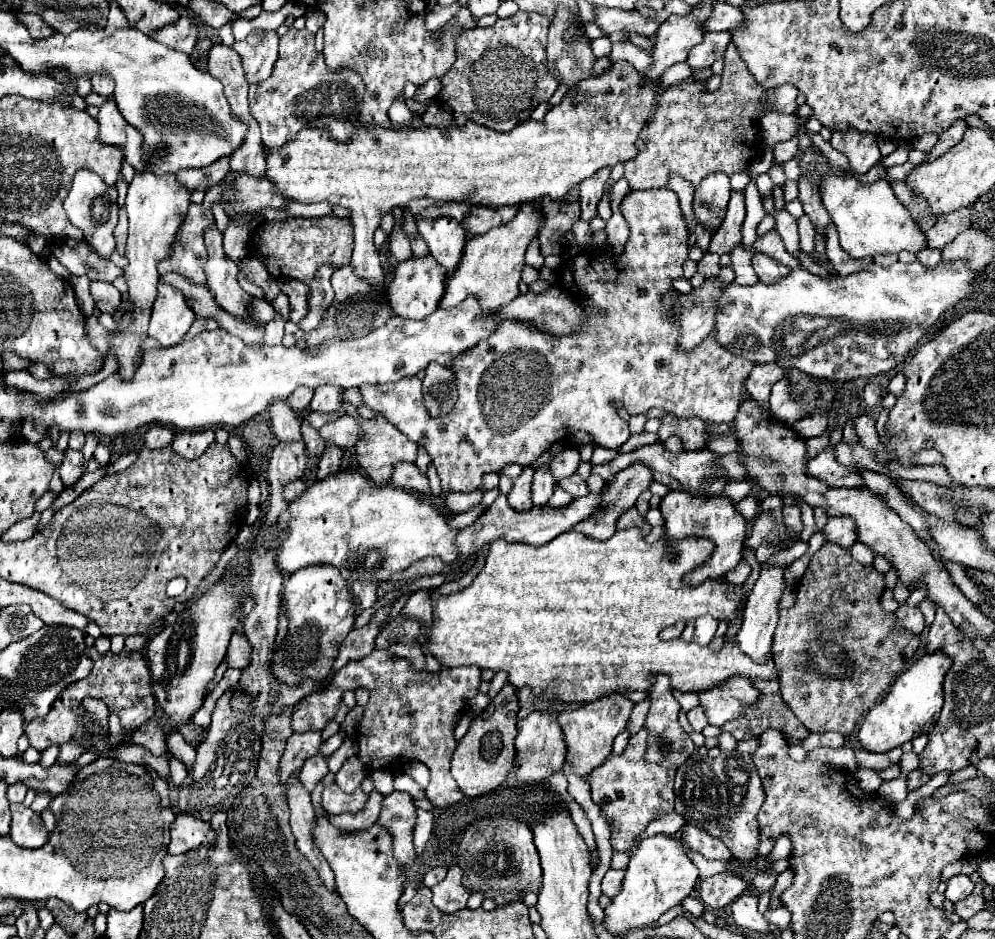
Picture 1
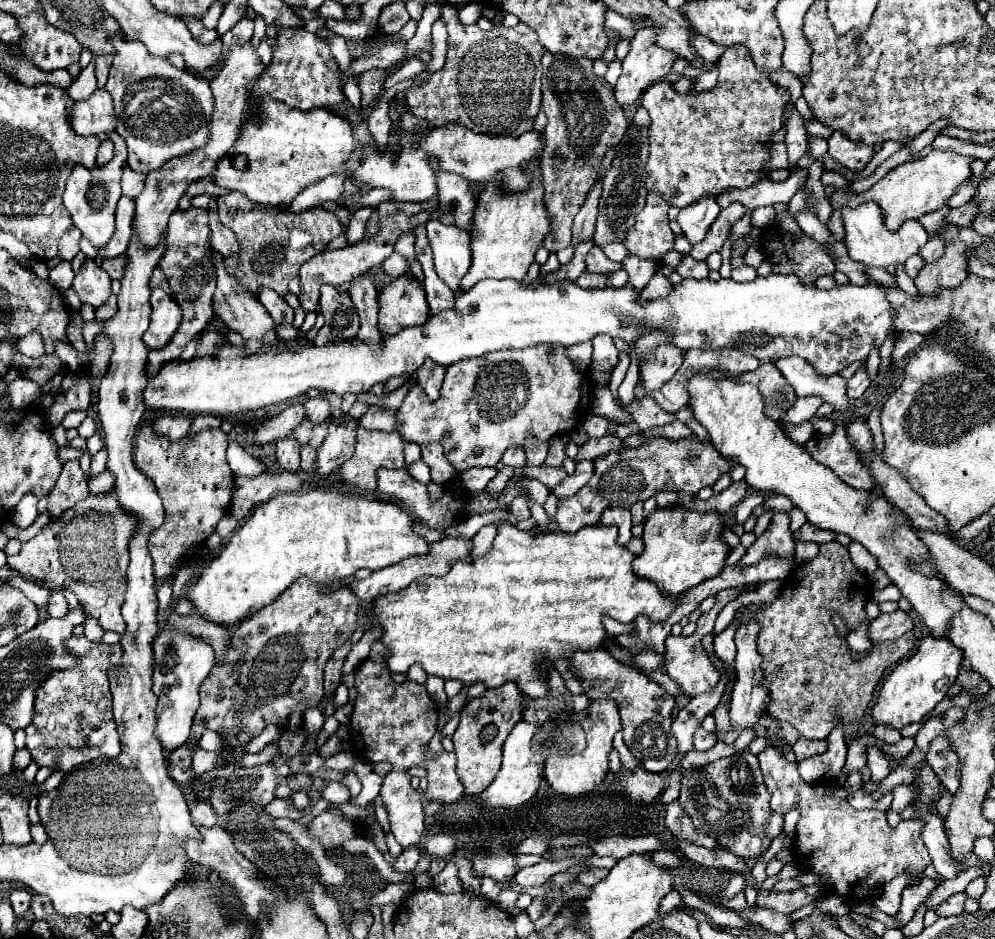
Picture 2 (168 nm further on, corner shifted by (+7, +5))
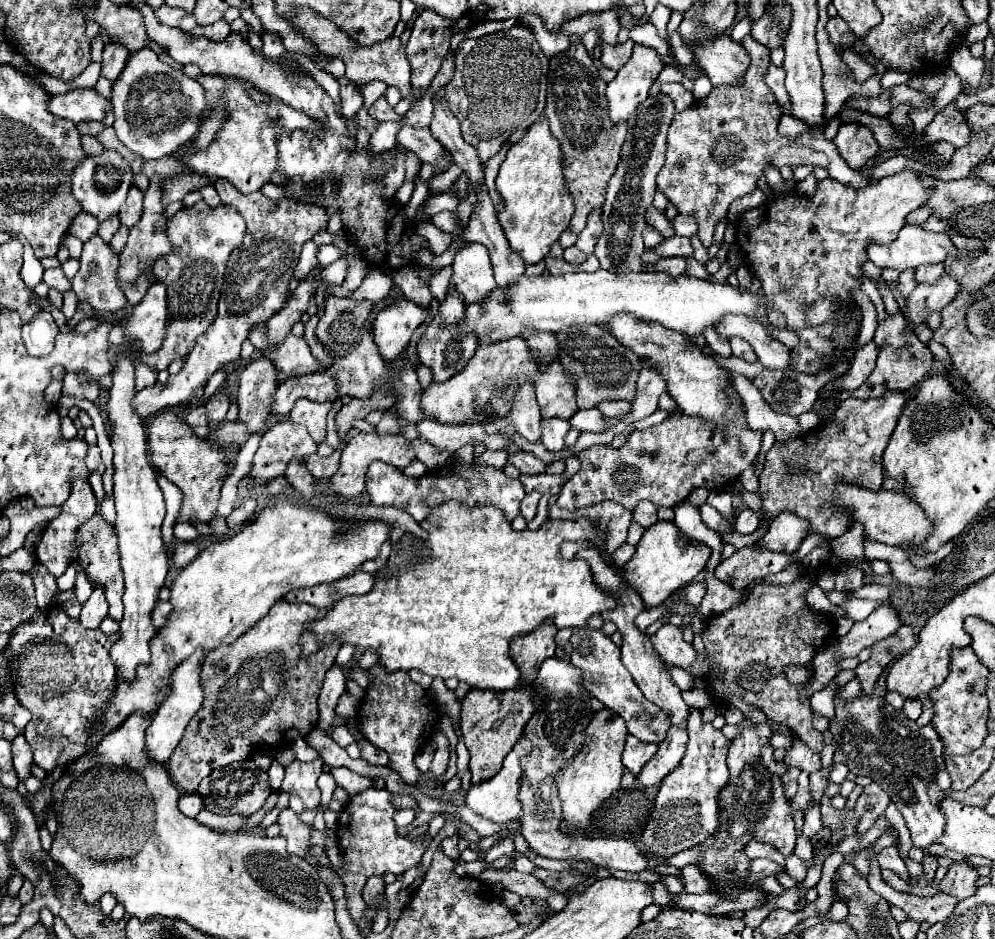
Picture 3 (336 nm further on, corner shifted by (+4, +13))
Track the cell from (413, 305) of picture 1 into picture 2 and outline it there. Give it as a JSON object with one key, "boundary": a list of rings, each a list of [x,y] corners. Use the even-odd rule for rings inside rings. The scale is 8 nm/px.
{"boundary":[[[399,277],[379,293],[379,331],[395,335],[399,329],[423,325],[429,317],[425,291],[413,277]]]}

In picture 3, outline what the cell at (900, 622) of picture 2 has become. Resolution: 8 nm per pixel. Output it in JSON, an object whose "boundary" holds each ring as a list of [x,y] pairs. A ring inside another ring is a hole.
{"boundary":[[[880,605],[864,621],[854,623],[848,635],[840,637],[838,653],[840,657],[856,657],[864,647],[872,647],[876,641],[882,641],[896,633],[902,627],[902,621],[894,607]]]}

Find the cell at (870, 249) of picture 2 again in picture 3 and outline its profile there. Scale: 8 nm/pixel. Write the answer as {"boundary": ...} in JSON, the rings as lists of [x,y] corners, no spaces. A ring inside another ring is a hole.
{"boundary":[[[904,225],[898,239],[888,245],[870,243],[868,257],[878,267],[892,267],[898,271],[916,269],[922,263],[938,263],[948,255],[958,255],[946,233],[926,231],[922,225]]]}

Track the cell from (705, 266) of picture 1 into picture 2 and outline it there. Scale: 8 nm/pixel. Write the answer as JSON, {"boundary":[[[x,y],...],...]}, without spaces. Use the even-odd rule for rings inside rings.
{"boundary":[[[683,255],[681,263],[675,269],[681,277],[693,277],[693,279],[707,279],[709,275],[709,267],[705,261],[695,261],[689,255]]]}

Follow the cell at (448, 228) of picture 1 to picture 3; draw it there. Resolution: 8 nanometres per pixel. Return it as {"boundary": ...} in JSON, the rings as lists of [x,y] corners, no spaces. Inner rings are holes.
{"boundary":[[[466,243],[460,247],[452,261],[452,281],[456,291],[464,295],[466,303],[486,297],[496,285],[488,249],[480,243]]]}

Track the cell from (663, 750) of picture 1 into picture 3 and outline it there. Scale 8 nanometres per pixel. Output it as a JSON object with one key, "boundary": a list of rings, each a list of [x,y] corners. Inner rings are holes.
{"boundary":[[[580,629],[574,631],[570,643],[572,643],[570,663],[582,671],[582,687],[592,697],[602,701],[608,709],[618,713],[626,721],[630,735],[638,737],[644,743],[656,743],[656,745],[662,743],[666,739],[666,731],[670,729],[670,715],[644,697],[644,693],[638,689],[624,663],[620,661],[620,649],[612,643],[612,639],[606,637],[602,631]]]}

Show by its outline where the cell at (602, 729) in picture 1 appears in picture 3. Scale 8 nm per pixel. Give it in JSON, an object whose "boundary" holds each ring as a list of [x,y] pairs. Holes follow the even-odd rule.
{"boundary":[[[600,709],[594,713],[590,725],[586,727],[584,749],[574,757],[572,763],[564,765],[556,775],[554,783],[560,791],[560,801],[564,809],[564,819],[574,827],[584,827],[590,821],[590,815],[602,807],[602,803],[620,787],[622,777],[622,749],[626,737],[626,725],[612,709]]]}

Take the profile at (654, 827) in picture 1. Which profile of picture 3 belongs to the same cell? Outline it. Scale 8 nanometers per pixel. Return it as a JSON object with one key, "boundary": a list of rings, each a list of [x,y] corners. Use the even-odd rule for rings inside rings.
{"boundary":[[[516,855],[514,869],[516,869],[518,873],[534,873],[538,867],[536,867],[528,857],[524,857],[524,855]]]}

